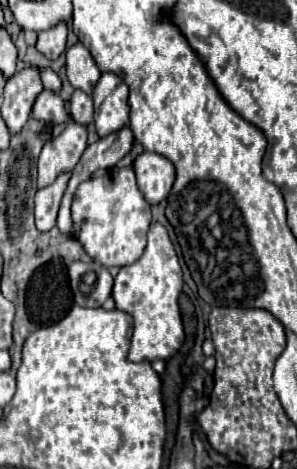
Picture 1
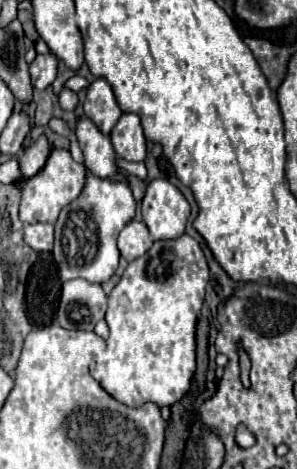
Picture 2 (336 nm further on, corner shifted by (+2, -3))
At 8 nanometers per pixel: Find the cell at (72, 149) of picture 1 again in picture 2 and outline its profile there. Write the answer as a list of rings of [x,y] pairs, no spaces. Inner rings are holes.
[[[52,150],[46,166],[32,178],[22,184],[22,202],[20,202],[20,220],[24,224],[32,222],[48,222],[54,224],[60,210],[80,194],[80,186],[84,186],[84,166],[74,162],[68,150]]]

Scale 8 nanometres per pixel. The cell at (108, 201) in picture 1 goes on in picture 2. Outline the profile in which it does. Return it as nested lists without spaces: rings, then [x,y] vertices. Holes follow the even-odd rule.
[[[130,220],[118,236],[118,250],[122,258],[128,262],[140,258],[152,246],[152,236],[148,234],[148,226],[138,220]]]

